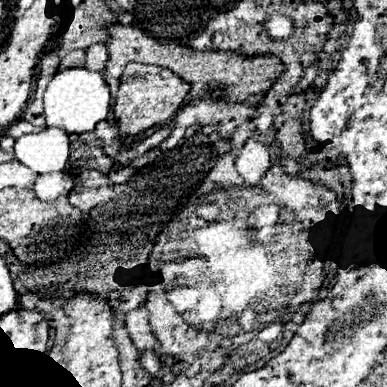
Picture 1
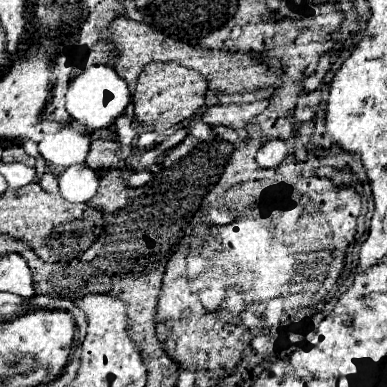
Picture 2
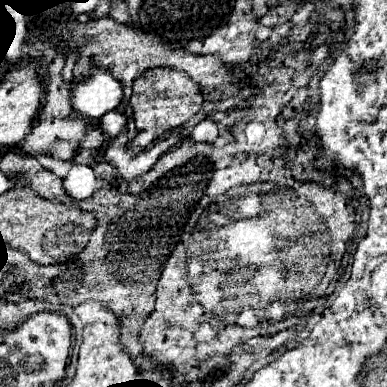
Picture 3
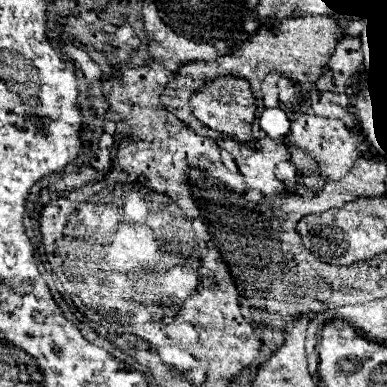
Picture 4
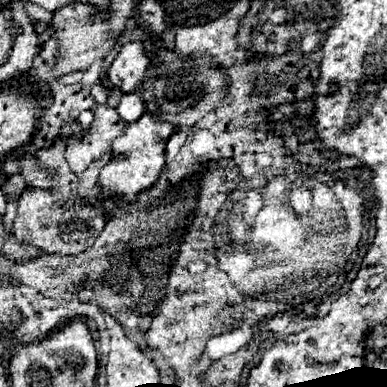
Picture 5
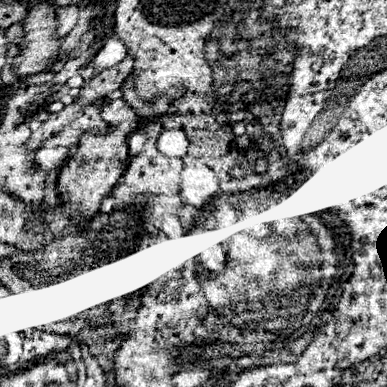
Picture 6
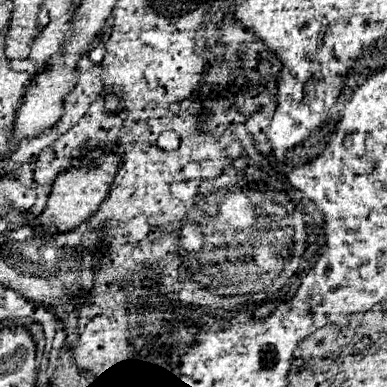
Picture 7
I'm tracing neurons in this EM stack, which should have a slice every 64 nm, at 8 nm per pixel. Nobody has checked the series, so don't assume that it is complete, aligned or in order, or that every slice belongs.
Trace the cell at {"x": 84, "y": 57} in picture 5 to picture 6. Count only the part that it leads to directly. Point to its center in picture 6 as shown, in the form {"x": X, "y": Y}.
{"x": 41, "y": 48}

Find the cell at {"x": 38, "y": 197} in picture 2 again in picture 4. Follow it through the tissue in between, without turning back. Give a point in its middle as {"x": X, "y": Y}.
{"x": 341, "y": 236}

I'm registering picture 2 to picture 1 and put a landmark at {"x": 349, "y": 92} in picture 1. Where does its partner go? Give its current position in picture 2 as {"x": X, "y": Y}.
{"x": 372, "y": 84}

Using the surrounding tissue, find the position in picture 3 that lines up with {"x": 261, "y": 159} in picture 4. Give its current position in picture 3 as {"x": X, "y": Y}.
{"x": 125, "y": 159}

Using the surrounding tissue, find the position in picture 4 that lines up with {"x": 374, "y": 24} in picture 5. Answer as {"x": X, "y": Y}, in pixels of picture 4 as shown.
{"x": 28, "y": 48}

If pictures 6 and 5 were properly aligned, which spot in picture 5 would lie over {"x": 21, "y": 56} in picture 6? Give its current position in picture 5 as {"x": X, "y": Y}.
{"x": 42, "y": 55}

